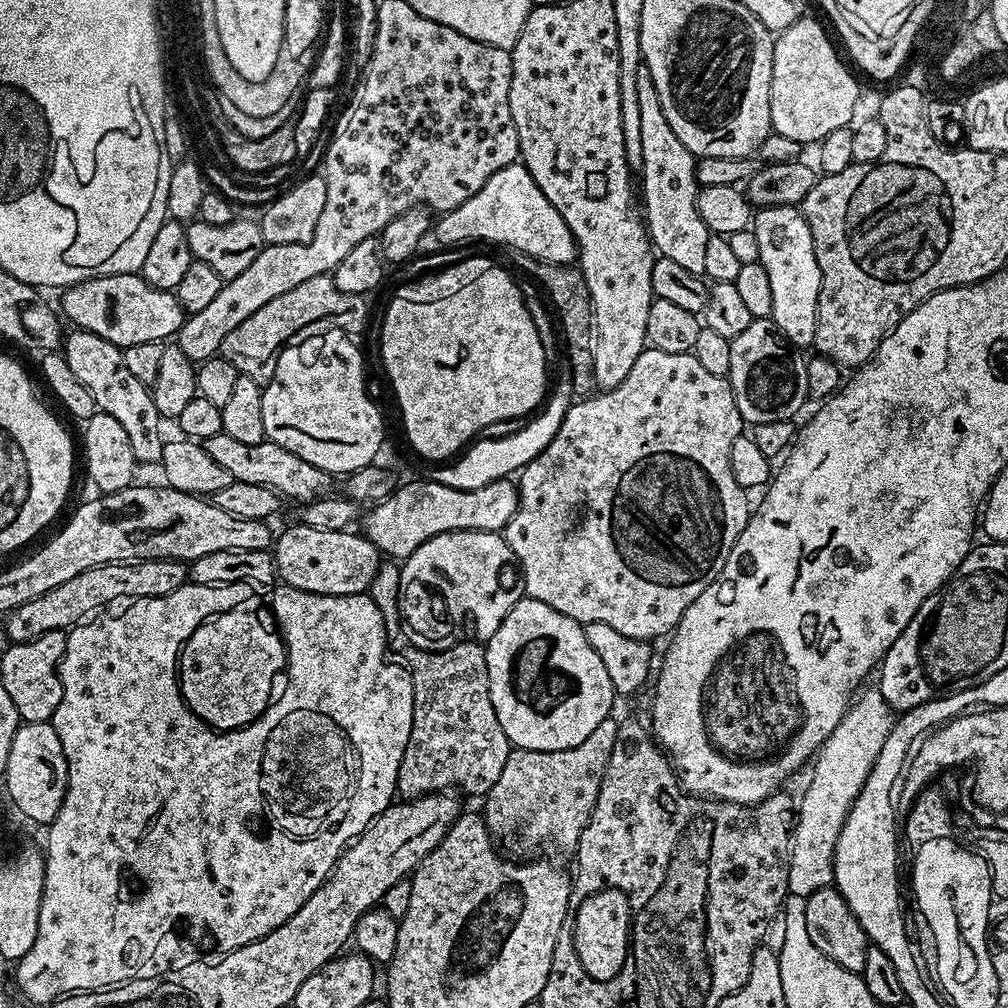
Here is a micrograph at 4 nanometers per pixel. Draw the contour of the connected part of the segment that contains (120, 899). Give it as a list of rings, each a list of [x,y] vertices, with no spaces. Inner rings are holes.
[[[185,582],[185,584],[184,584],[184,585],[182,585],[182,587],[180,587],[180,588],[179,588],[179,589],[178,589],[178,590],[174,590],[174,591],[173,591],[173,592],[171,592],[171,593],[170,593],[170,594],[166,594],[166,595],[165,595],[165,596],[159,596],[159,597],[158,597],[158,598],[142,598],[142,599],[141,599],[141,600],[137,600],[137,599],[133,599],[133,600],[132,600],[132,601],[131,601],[131,603],[129,603],[129,604],[132,604],[132,605],[130,605],[130,606],[129,606],[129,608],[128,608],[128,609],[126,609],[126,610],[125,610],[125,612],[120,612],[120,613],[118,613],[118,614],[117,614],[117,616],[104,616],[104,615],[108,615],[108,614],[100,614],[100,615],[97,615],[97,616],[96,616],[96,617],[95,617],[95,618],[92,618],[92,619],[89,619],[89,620],[88,620],[88,621],[87,621],[87,622],[81,622],[81,623],[79,623],[79,624],[77,624],[77,625],[76,625],[76,627],[75,627],[75,628],[73,628],[73,629],[71,629],[71,631],[69,631],[69,632],[68,632],[68,641],[67,641],[67,642],[66,642],[66,650],[65,650],[65,651],[64,651],[64,657],[63,657],[63,658],[62,658],[62,662],[61,662],[61,663],[60,663],[60,681],[61,681],[61,682],[62,682],[62,702],[58,702],[58,710],[54,710],[54,714],[53,714],[53,715],[52,715],[52,718],[51,718],[51,721],[50,721],[50,722],[51,722],[51,723],[52,723],[52,725],[53,725],[53,726],[54,726],[54,730],[55,730],[55,731],[56,731],[56,733],[57,733],[57,734],[58,734],[58,742],[62,742],[62,754],[66,754],[66,766],[67,766],[67,767],[68,767],[68,789],[67,789],[67,790],[66,790],[66,794],[65,794],[65,795],[64,795],[64,801],[63,801],[63,802],[62,802],[62,806],[61,806],[61,807],[60,807],[60,809],[59,809],[59,810],[58,810],[58,814],[57,814],[57,815],[56,815],[56,816],[55,816],[55,818],[53,818],[53,819],[52,819],[52,823],[51,823],[51,824],[49,824],[49,825],[47,825],[47,828],[46,828],[46,832],[48,832],[48,848],[47,848],[47,847],[46,847],[46,851],[45,851],[45,852],[44,852],[44,893],[43,893],[43,894],[42,894],[42,906],[41,906],[41,907],[40,907],[40,913],[39,913],[39,914],[38,914],[38,938],[34,938],[34,946],[30,946],[30,954],[26,954],[26,955],[25,955],[25,956],[23,956],[23,958],[21,958],[21,959],[20,959],[20,961],[18,961],[18,963],[17,963],[17,964],[16,964],[16,965],[15,965],[15,968],[16,968],[16,988],[17,988],[17,990],[18,990],[18,991],[20,991],[20,992],[21,992],[21,994],[22,994],[22,995],[24,995],[24,996],[25,996],[25,998],[26,998],[26,999],[28,999],[28,1000],[29,1000],[29,1002],[30,1002],[30,1003],[32,1003],[32,1004],[40,1004],[40,1006],[47,1006],[47,1004],[48,1004],[48,1003],[50,1003],[50,1001],[51,1001],[51,1000],[59,1000],[59,999],[60,999],[60,997],[61,997],[61,996],[71,996],[71,995],[72,995],[72,993],[73,993],[73,992],[95,992],[95,991],[97,991],[97,990],[103,990],[103,989],[105,989],[105,988],[110,988],[110,987],[113,987],[113,986],[115,986],[115,985],[118,985],[118,984],[124,984],[124,983],[126,983],[126,982],[127,982],[127,981],[128,981],[128,980],[141,980],[141,979],[142,979],[142,978],[154,978],[154,977],[155,977],[155,976],[163,976],[163,975],[164,975],[164,973],[166,973],[166,972],[171,972],[171,971],[173,971],[173,969],[177,969],[177,968],[181,968],[181,967],[182,967],[182,966],[186,966],[186,965],[187,965],[187,964],[198,964],[198,963],[201,963],[201,961],[203,961],[203,960],[204,960],[204,959],[205,959],[205,958],[212,958],[212,957],[215,957],[215,956],[216,956],[216,955],[217,955],[217,954],[223,954],[223,953],[225,953],[225,952],[233,952],[233,951],[234,951],[234,950],[238,950],[238,949],[239,949],[239,948],[241,948],[241,947],[242,947],[242,946],[246,946],[246,945],[247,945],[247,944],[249,944],[249,943],[250,943],[250,942],[254,942],[254,941],[255,941],[255,940],[257,940],[257,939],[258,939],[258,938],[262,938],[262,937],[263,937],[263,936],[265,936],[265,935],[266,935],[266,934],[270,934],[270,933],[271,933],[271,932],[273,932],[273,931],[274,931],[274,930],[278,930],[278,926],[282,926],[282,922],[286,922],[286,921],[287,921],[287,920],[288,920],[288,919],[290,919],[290,917],[291,917],[291,916],[293,916],[293,915],[294,915],[294,914],[298,914],[298,910],[299,910],[299,909],[300,909],[300,907],[301,907],[301,906],[302,906],[302,905],[303,905],[303,904],[304,904],[304,903],[305,903],[305,902],[306,902],[306,898],[310,898],[310,894],[314,894],[314,890],[318,890],[318,886],[322,886],[322,882],[323,882],[323,881],[324,881],[324,879],[325,879],[325,878],[327,878],[327,876],[329,876],[329,874],[330,874],[330,873],[331,873],[331,872],[332,872],[332,867],[333,867],[333,866],[334,866],[334,865],[335,865],[335,864],[336,864],[336,863],[337,863],[337,862],[338,862],[338,858],[339,858],[339,857],[340,857],[340,856],[341,856],[341,854],[342,854],[342,853],[344,853],[344,849],[345,849],[345,848],[347,848],[347,847],[348,847],[348,845],[349,845],[349,844],[351,844],[351,843],[352,843],[352,841],[353,841],[353,840],[355,840],[355,839],[356,839],[356,837],[358,837],[358,836],[360,836],[360,835],[362,835],[362,834],[363,834],[363,833],[364,833],[364,831],[365,831],[365,830],[366,830],[366,828],[367,828],[367,826],[368,826],[368,823],[370,823],[370,822],[371,822],[371,821],[372,821],[372,819],[374,819],[374,817],[375,817],[375,816],[377,816],[377,815],[378,815],[378,814],[382,814],[382,810],[386,810],[386,809],[387,809],[387,808],[388,808],[388,805],[389,805],[389,804],[391,804],[391,803],[393,803],[393,800],[394,800],[394,797],[395,797],[395,796],[396,796],[396,795],[397,795],[397,790],[396,790],[396,783],[397,783],[397,782],[398,782],[398,770],[399,770],[399,769],[400,769],[400,767],[401,767],[401,766],[402,766],[402,754],[406,754],[406,742],[410,742],[410,726],[411,726],[411,725],[412,725],[412,719],[413,719],[413,718],[414,718],[414,690],[413,690],[413,689],[412,689],[412,677],[411,677],[411,676],[409,676],[409,674],[408,674],[408,670],[407,670],[407,667],[405,667],[405,665],[404,665],[404,664],[403,664],[403,663],[400,663],[400,662],[397,662],[397,664],[395,664],[395,662],[394,662],[394,661],[392,661],[392,660],[388,660],[388,641],[390,641],[390,635],[389,635],[389,633],[388,633],[388,631],[386,631],[386,630],[385,630],[385,629],[384,629],[384,619],[383,619],[383,618],[382,618],[382,614],[381,614],[381,613],[380,613],[380,611],[379,611],[379,610],[378,610],[378,606],[377,606],[377,605],[376,605],[376,604],[375,604],[375,603],[374,603],[374,601],[372,601],[372,598],[371,598],[371,595],[368,595],[368,594],[350,594],[350,595],[349,595],[349,596],[331,596],[331,595],[330,595],[330,594],[314,594],[314,593],[313,593],[313,592],[307,592],[307,591],[306,591],[306,590],[298,590],[298,589],[297,589],[297,588],[292,588],[292,587],[290,587],[290,585],[288,585],[288,584],[286,584],[286,583],[283,583],[283,582],[280,582],[280,583],[277,583],[277,584],[276,584],[276,585],[275,585],[275,586],[273,586],[273,585],[271,585],[271,584],[193,584],[193,583],[191,583],[191,582]],[[264,632],[268,632],[268,640],[269,640],[269,644],[263,644],[263,640],[264,640]]]

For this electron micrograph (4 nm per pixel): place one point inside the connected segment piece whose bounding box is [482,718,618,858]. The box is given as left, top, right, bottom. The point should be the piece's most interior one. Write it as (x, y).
(542, 799)

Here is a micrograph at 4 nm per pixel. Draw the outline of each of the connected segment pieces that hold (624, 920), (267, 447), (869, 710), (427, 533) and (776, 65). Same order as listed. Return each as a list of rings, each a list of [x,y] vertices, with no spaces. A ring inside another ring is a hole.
[[[604,888],[579,901],[572,918],[573,944],[586,974],[596,981],[616,977],[628,960],[631,941],[632,908],[629,898],[617,888]]]
[[[222,431],[214,434],[214,438],[206,438],[202,443],[206,454],[210,454],[210,458],[214,458],[214,462],[218,462],[222,470],[230,470],[232,479],[238,482],[254,482],[254,486],[267,484],[280,493],[281,497],[288,499],[289,496],[295,502],[318,500],[333,491],[333,473],[324,472],[318,466],[306,462],[306,458],[298,458],[298,454],[290,454],[290,450],[267,438],[260,444],[250,446],[247,442],[237,442],[230,438],[230,434]]]
[[[879,690],[862,692],[849,703],[838,726],[834,726],[834,734],[826,738],[816,753],[808,789],[804,797],[798,800],[798,815],[790,837],[787,876],[788,890],[793,896],[807,897],[814,890],[829,887],[833,883],[833,854],[838,835],[850,814],[850,806],[854,806],[890,735],[894,723],[892,707],[886,703]]]
[[[421,478],[412,480],[409,484],[404,484],[391,491],[383,500],[373,503],[367,509],[363,517],[363,535],[368,537],[371,544],[385,557],[406,558],[418,550],[430,538],[438,534],[447,532],[500,532],[510,522],[510,518],[516,513],[516,501],[520,499],[519,487],[511,479],[505,478],[495,480],[481,488],[474,490],[462,490],[461,488],[451,488],[445,484],[438,483],[437,480]]]
[[[805,14],[795,20],[775,37],[772,45],[772,131],[785,138],[794,138],[794,142],[802,146],[812,143],[815,145],[834,130],[849,127],[853,123],[856,103],[860,100],[860,84],[852,77],[853,69],[840,61],[840,56],[832,45],[833,37],[829,29],[824,29],[818,21],[811,20],[810,16]]]

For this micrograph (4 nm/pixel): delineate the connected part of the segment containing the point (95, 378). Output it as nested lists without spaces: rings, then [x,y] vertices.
[[[72,330],[69,336],[67,333],[63,337],[62,355],[74,378],[90,390],[97,409],[110,414],[110,418],[118,418],[122,430],[126,430],[126,438],[130,438],[130,450],[134,452],[137,465],[159,465],[166,443],[165,437],[160,437],[162,418],[158,406],[154,406],[149,385],[138,382],[138,378],[130,374],[121,348],[114,342],[106,342],[106,338],[98,338],[98,334]]]

